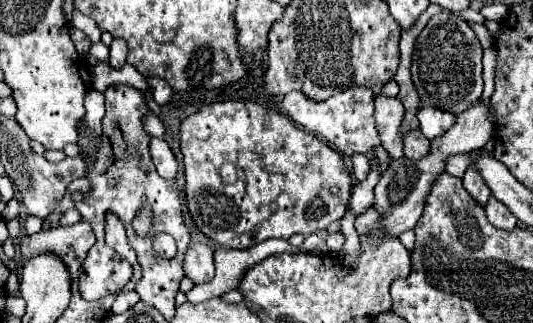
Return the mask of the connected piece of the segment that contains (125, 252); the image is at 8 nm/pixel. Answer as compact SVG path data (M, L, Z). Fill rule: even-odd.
M109 214L107 216L107 224L105 224L105 242L107 242L107 246L111 246L113 250L117 250L121 256L123 256L133 268L133 276L131 280L124 287L123 291L132 291L137 286L137 282L141 280L141 267L138 264L135 250L129 246L129 242L127 242L127 234L125 234L125 224L117 218L117 216L113 216L113 214Z

